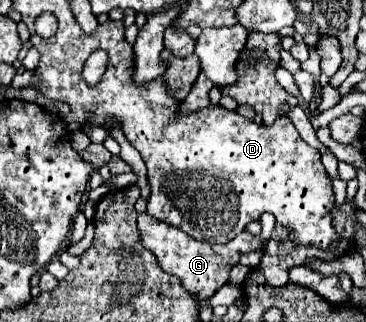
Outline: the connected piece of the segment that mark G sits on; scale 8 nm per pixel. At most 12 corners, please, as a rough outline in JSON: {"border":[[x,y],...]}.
{"border":[[139,213],[143,247],[189,293],[209,299],[243,253],[265,247],[239,233],[227,245],[193,241]]}

